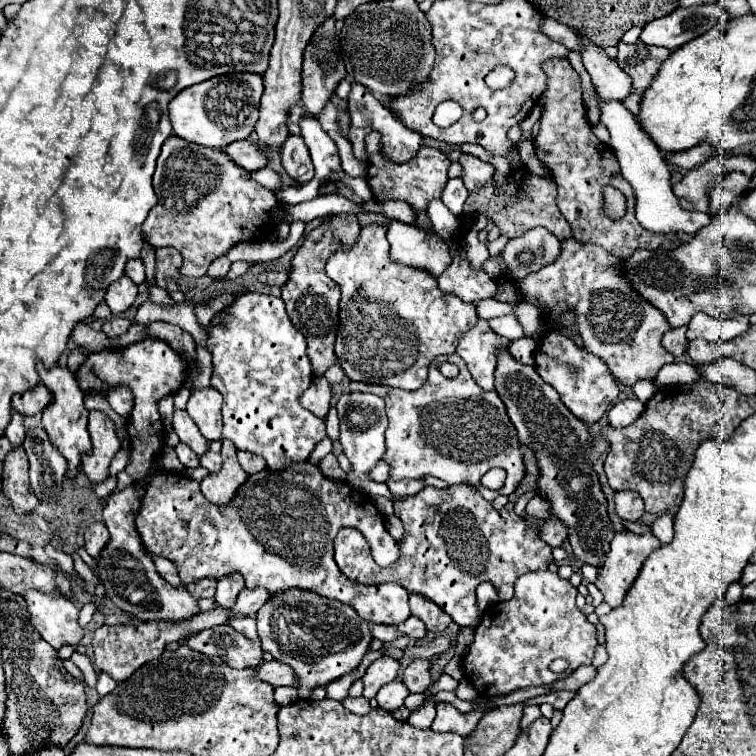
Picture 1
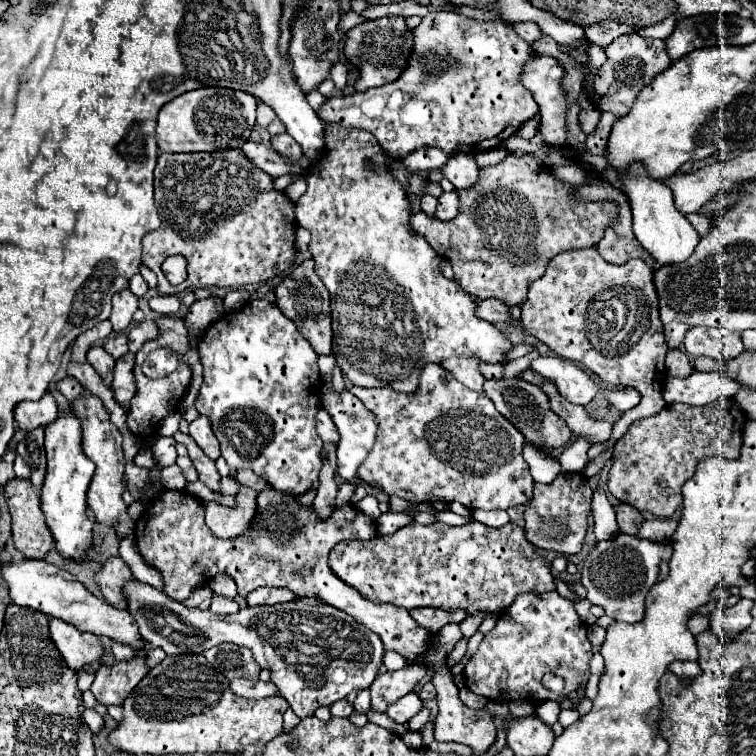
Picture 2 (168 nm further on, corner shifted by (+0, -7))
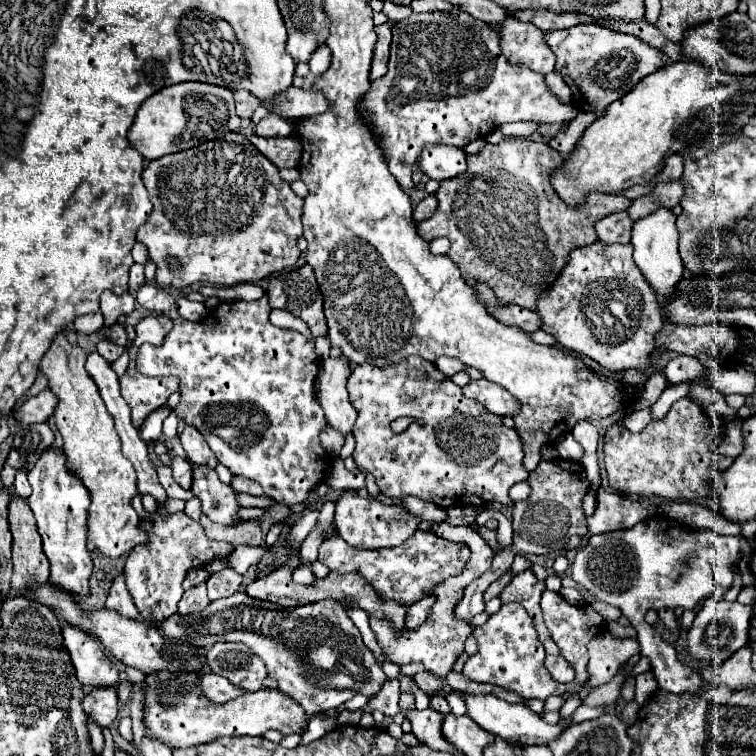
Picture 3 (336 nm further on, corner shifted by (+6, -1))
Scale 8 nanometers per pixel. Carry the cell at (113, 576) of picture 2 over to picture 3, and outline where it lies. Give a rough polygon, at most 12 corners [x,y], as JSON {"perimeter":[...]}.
{"perimeter":[[124,576],[114,580],[106,608],[120,616],[138,618]]}

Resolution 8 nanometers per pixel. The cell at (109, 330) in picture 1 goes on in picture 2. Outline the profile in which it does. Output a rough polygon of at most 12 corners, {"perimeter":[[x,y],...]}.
{"perimeter":[[116,334],[104,342],[104,348],[114,358],[128,352],[128,336]]}

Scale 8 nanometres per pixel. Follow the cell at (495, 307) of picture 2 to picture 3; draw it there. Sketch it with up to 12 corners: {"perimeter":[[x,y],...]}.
{"perimeter":[[520,306],[488,308],[502,324],[524,332],[542,326],[538,314]]}

